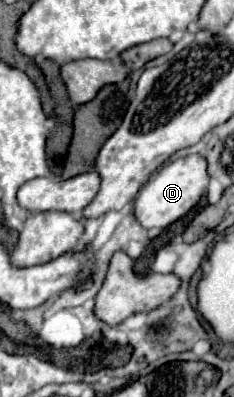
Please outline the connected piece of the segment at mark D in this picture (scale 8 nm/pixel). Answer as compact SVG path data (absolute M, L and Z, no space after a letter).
M198 154L178 158L170 164L166 164L162 170L158 170L136 194L132 202L132 210L136 220L146 228L166 228L178 218L182 218L198 200L202 198L204 190L208 184L208 170L206 170L206 160Z

